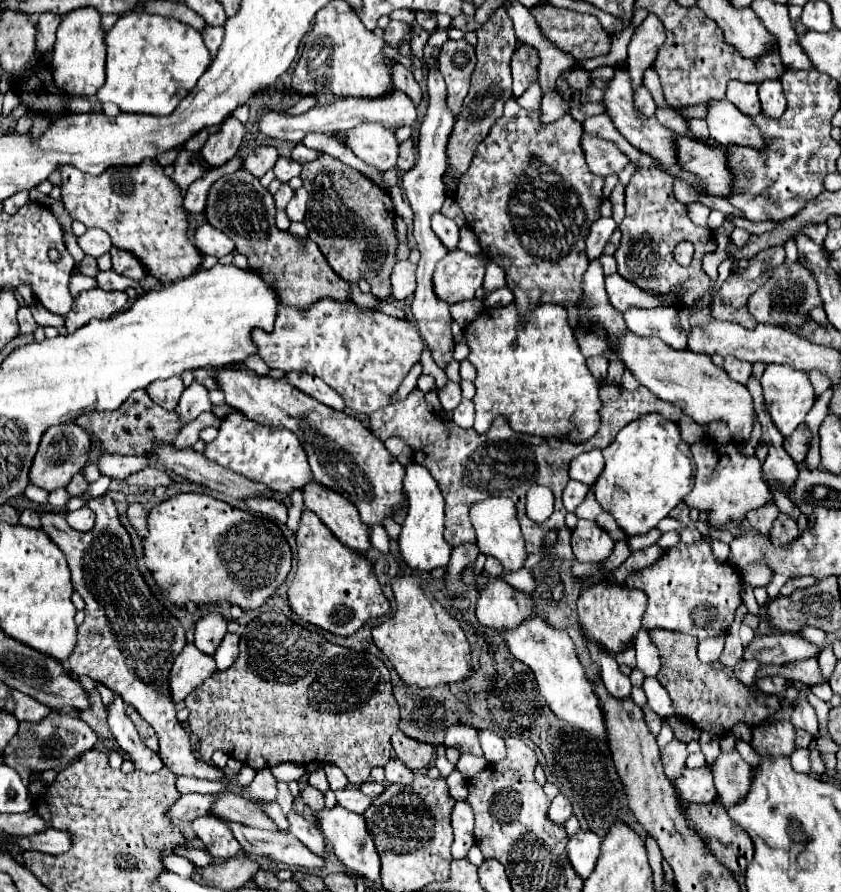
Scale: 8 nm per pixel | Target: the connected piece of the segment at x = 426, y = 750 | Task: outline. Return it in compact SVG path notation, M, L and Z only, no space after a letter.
M397 731L391 737L391 745L397 753L397 757L411 769L411 771L425 771L431 763L431 757L435 753L433 745L425 745L421 741L413 741L403 731Z

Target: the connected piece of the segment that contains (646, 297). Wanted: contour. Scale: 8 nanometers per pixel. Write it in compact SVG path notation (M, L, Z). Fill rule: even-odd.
M619 273L605 277L605 289L611 305L621 313L633 307L651 309L659 305L677 305L677 301L681 301L681 293L669 293L669 297L657 297L657 293L645 293L645 289L637 289L637 285L625 281Z

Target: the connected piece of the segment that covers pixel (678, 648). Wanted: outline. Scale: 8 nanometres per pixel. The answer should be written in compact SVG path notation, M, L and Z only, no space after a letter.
M651 629L649 637L653 645L659 649L661 655L661 671L657 673L659 683L667 689L675 715L681 719L687 719L697 729L711 731L719 737L727 735L735 723L747 723L757 725L763 719L767 719L771 713L775 713L781 705L781 699L777 695L767 695L759 691L757 687L743 685L731 667L723 663L705 665L697 657L697 639L691 635L683 635L677 631L665 631L665 629Z

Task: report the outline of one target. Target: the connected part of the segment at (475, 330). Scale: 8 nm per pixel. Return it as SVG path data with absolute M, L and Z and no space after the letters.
M515 305L485 309L463 329L469 345L469 361L477 369L475 425L479 433L491 427L497 415L505 415L519 433L539 437L569 437L587 441L599 427L599 383L589 373L577 337L559 305L541 305L523 327L517 325Z

